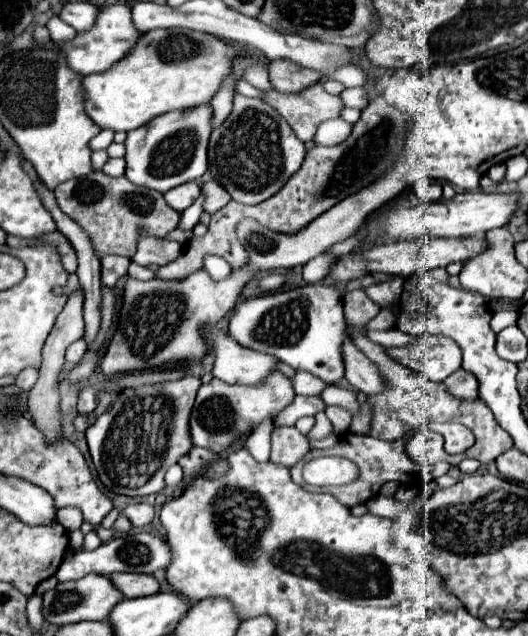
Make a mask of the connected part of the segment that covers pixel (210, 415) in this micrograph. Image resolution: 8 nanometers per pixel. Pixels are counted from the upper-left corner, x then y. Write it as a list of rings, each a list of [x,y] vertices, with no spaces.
[[[281,372],[271,374],[263,386],[229,386],[217,378],[209,384],[201,384],[197,392],[197,400],[189,418],[189,436],[193,446],[209,448],[211,452],[223,452],[229,448],[239,436],[259,426],[265,418],[275,418],[285,406],[295,398],[291,380]]]

